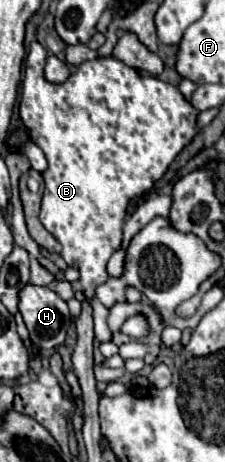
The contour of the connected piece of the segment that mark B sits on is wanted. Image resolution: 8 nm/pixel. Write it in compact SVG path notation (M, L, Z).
M32 42L30 54L26 58L20 102L22 122L28 132L32 132L32 142L40 146L48 158L48 170L42 172L46 188L40 222L62 244L62 258L66 264L78 268L80 272L80 278L74 286L76 290L82 290L84 298L92 304L96 340L110 342L112 332L106 324L108 308L96 300L96 288L106 282L106 264L122 244L122 224L128 202L146 194L154 182L164 176L180 150L199 132L196 124L199 111L184 100L176 86L162 82L156 76L140 76L134 68L112 56L84 62L68 76L66 82L52 84L44 78L40 52L46 52L46 48L38 42Z

